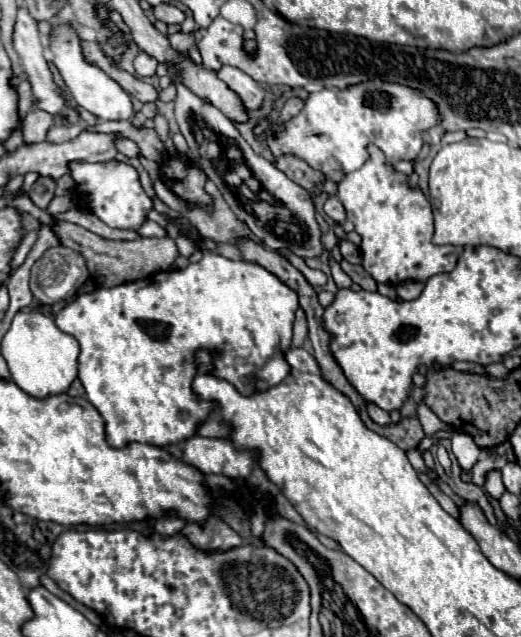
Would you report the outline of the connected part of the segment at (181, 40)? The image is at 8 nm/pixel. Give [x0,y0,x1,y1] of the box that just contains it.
[169,32,195,52]

